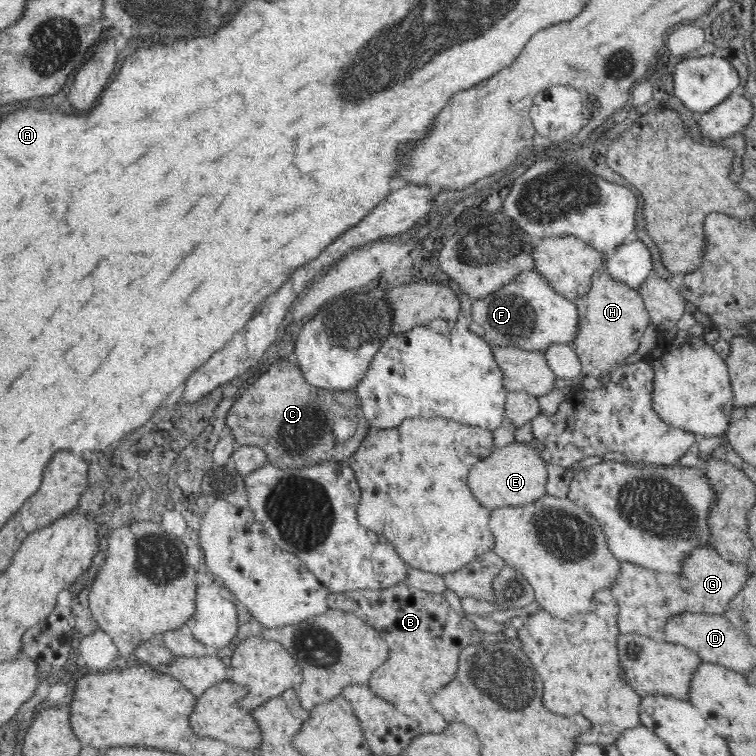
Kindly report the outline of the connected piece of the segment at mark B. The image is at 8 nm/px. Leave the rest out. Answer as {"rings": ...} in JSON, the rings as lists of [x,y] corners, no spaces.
{"rings":[[[404,581],[386,589],[329,593],[327,607],[342,611],[352,608],[356,616],[375,628],[388,643],[388,658],[372,672],[368,685],[376,696],[416,719],[423,732],[443,732],[449,724],[430,704],[430,694],[446,686],[456,676],[462,648],[478,642],[509,641],[503,632],[483,633],[464,614],[460,618],[443,594],[422,591]]]}

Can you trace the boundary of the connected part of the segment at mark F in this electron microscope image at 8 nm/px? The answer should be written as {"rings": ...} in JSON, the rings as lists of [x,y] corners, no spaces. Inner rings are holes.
{"rings":[[[498,291],[473,301],[472,319],[484,328],[485,341],[491,348],[514,346],[514,348],[524,349],[524,346],[514,342],[514,338],[524,338],[524,340],[530,338],[535,326],[534,309],[528,305],[528,302],[516,294]]]}

